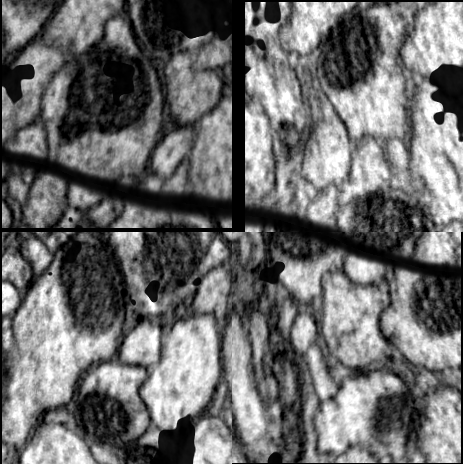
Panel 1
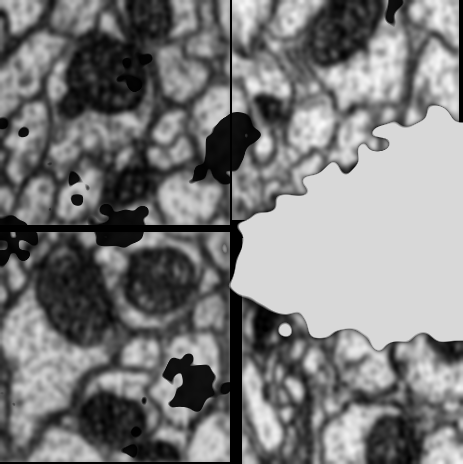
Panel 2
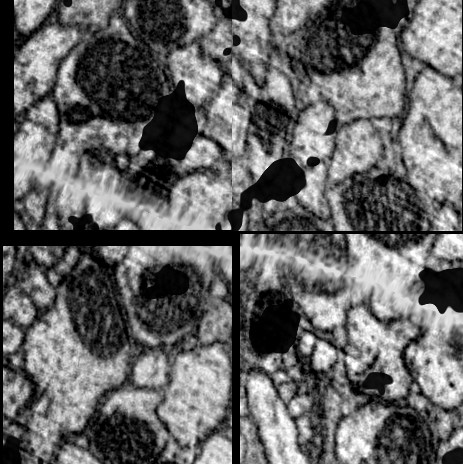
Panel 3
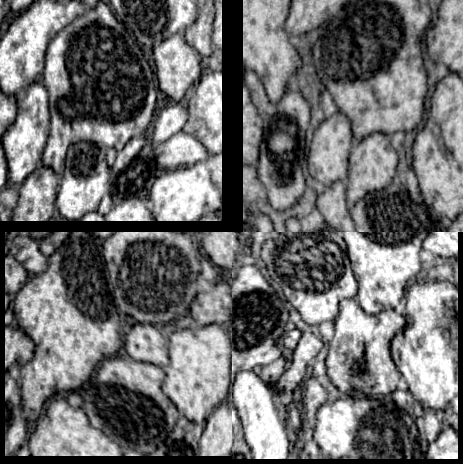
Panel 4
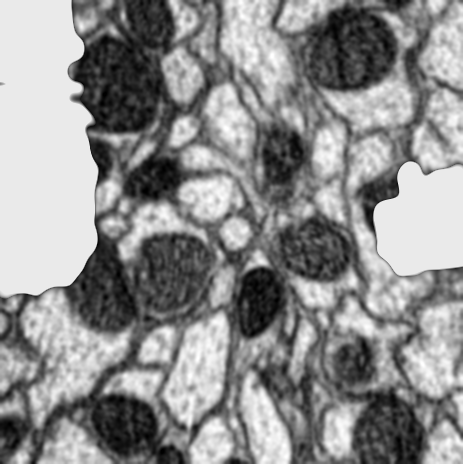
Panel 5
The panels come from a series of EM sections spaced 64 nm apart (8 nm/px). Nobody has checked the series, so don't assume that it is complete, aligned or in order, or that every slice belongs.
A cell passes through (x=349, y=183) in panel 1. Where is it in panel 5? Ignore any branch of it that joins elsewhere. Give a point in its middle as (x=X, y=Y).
(x=370, y=157)

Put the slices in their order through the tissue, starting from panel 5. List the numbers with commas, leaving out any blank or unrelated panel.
5, 4, 3, 2, 1

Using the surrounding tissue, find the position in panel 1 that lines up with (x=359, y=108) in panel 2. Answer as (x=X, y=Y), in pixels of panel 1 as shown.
(x=372, y=143)

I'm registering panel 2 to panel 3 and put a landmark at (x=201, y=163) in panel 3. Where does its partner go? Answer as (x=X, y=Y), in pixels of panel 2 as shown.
(x=187, y=158)

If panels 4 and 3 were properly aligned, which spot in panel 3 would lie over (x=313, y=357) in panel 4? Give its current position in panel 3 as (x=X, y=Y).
(x=330, y=370)

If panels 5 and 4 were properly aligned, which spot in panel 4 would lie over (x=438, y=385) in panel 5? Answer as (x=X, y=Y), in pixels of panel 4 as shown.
(x=441, y=392)

